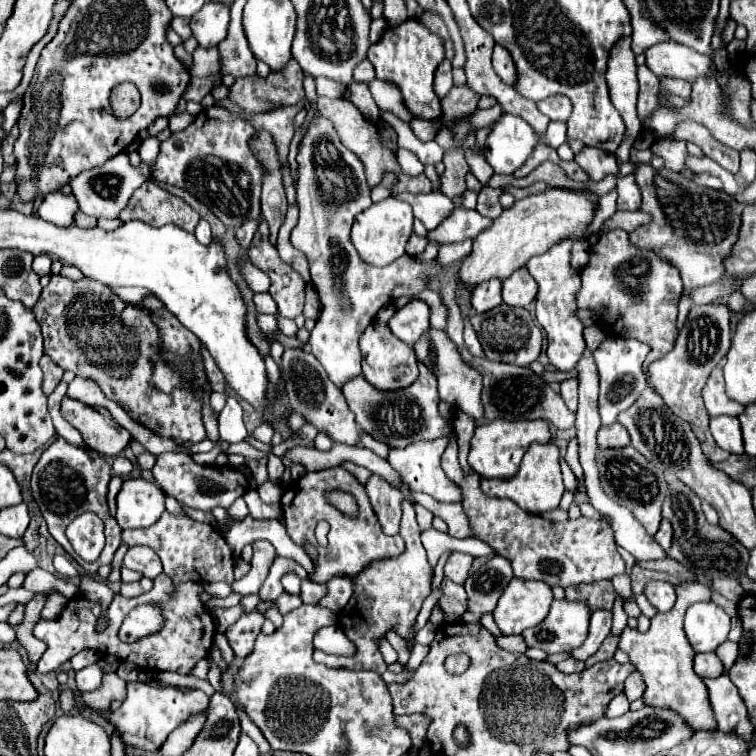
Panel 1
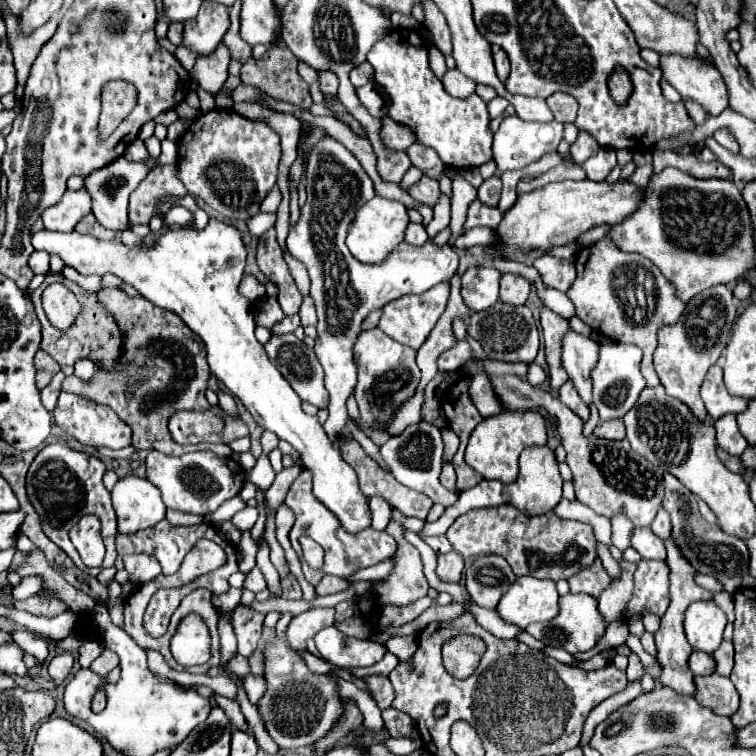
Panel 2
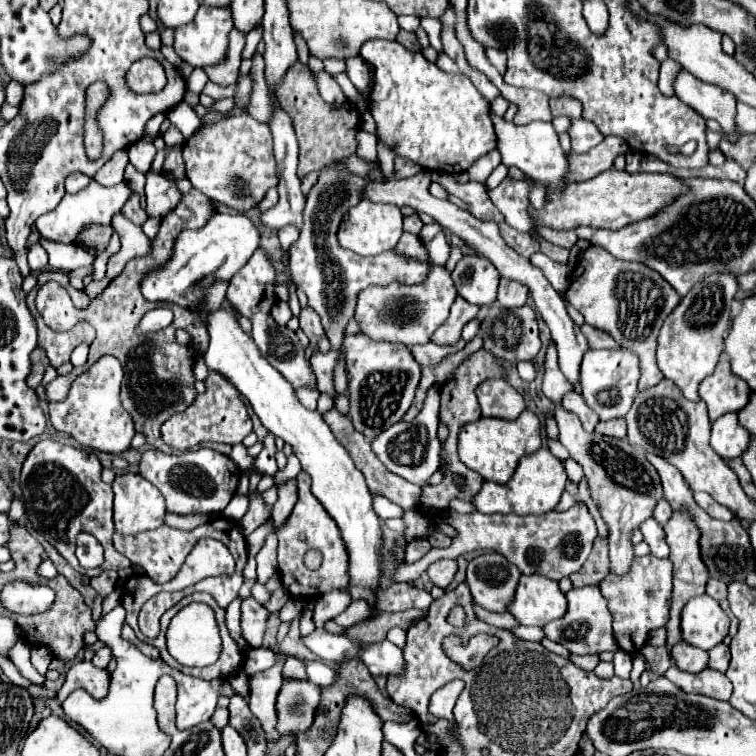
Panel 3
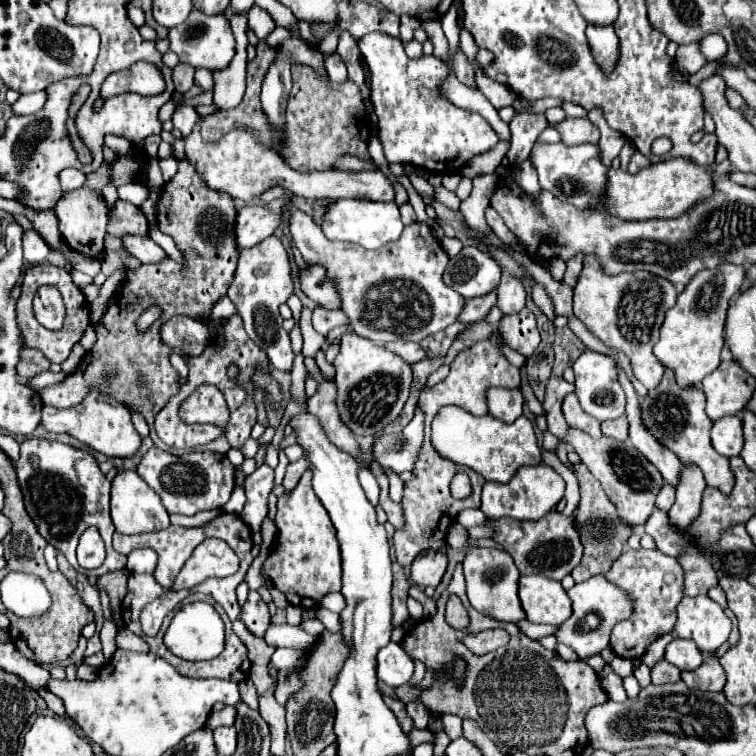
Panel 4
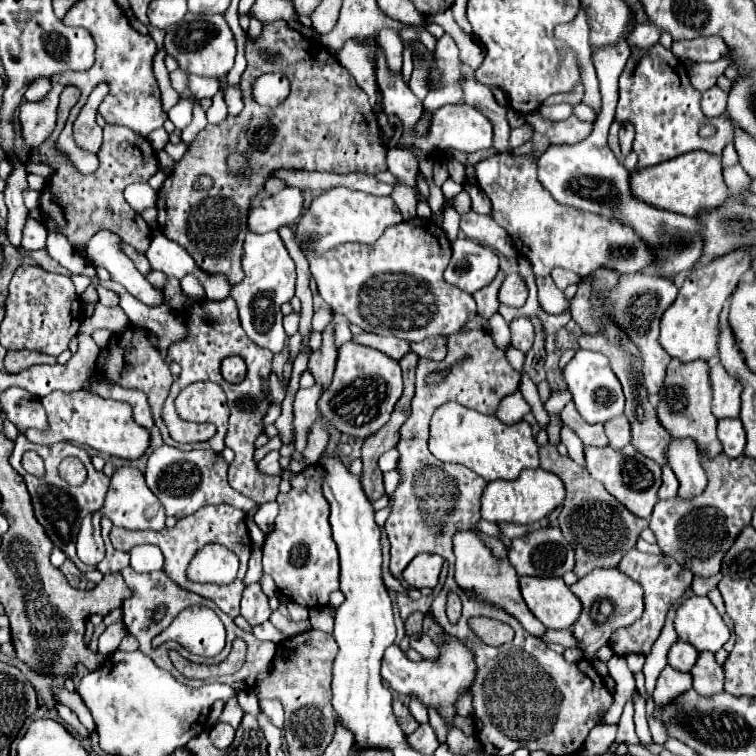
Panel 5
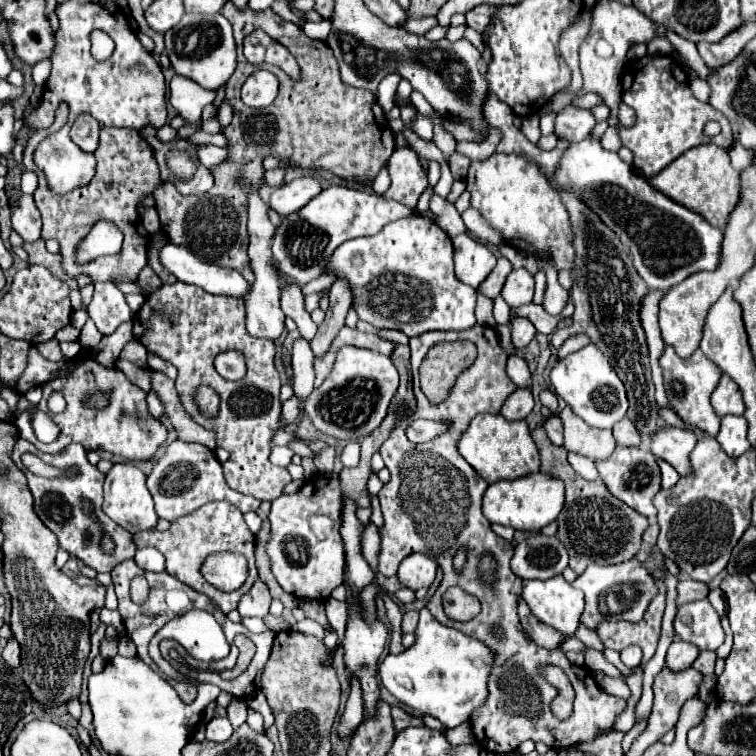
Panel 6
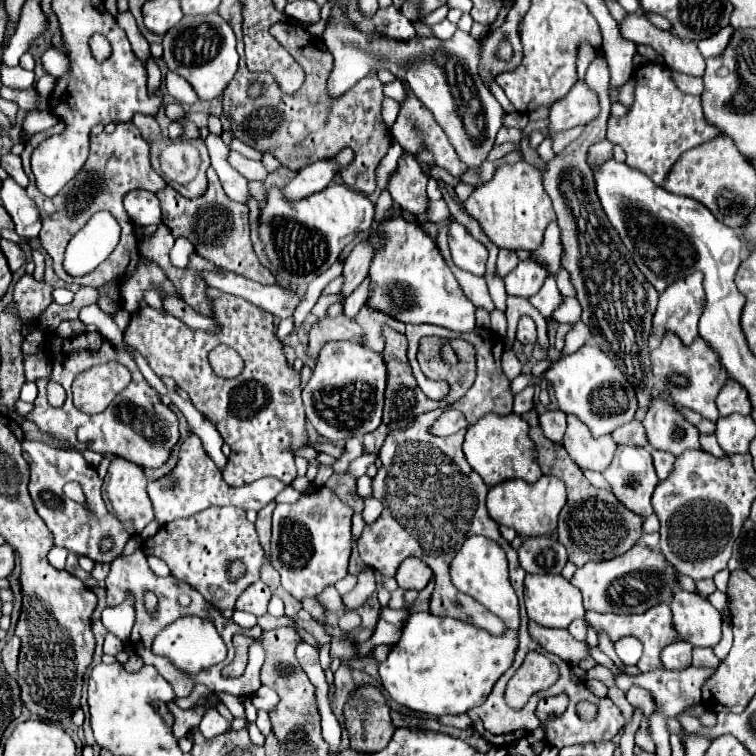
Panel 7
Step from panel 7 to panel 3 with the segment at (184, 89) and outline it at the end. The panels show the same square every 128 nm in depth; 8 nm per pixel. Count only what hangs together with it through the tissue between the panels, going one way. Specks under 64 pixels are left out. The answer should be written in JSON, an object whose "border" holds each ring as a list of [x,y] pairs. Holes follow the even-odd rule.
{"border":[[[194,68],[194,72],[192,72],[192,76],[188,78],[188,82],[186,82],[186,86],[188,86],[188,88],[190,88],[192,92],[196,92],[196,94],[200,94],[206,82],[208,82],[208,76],[206,76],[206,72],[204,72],[202,68]],[[180,102],[176,108],[168,112],[168,120],[182,132],[184,140],[188,140],[198,128],[200,128],[200,118],[198,114],[184,102]]]}

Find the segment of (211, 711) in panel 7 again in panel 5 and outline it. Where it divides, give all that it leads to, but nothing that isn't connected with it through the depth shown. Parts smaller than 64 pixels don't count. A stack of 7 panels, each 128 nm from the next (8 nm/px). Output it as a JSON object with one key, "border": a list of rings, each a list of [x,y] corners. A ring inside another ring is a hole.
{"border":[[[218,722],[216,726],[212,726],[210,730],[210,740],[216,748],[228,748],[234,740],[234,728],[226,722]]]}

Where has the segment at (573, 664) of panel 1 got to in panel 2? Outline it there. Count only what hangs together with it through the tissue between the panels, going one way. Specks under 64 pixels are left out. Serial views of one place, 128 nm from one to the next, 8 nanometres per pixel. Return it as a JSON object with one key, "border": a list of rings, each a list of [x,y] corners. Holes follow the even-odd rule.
{"border":[[[596,654],[594,658],[590,658],[590,660],[586,660],[586,662],[580,662],[578,666],[580,666],[580,668],[584,668],[584,670],[602,670],[602,668],[606,668],[606,666],[608,666],[608,660]]]}

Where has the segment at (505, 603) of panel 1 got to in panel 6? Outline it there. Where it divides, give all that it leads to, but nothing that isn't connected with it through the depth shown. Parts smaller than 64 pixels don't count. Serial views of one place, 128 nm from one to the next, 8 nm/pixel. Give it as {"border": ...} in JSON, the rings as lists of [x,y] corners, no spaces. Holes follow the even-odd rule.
{"border":[[[564,576],[524,580],[522,598],[540,622],[556,628],[560,634],[572,636],[578,628],[584,610],[584,594],[572,588]]]}

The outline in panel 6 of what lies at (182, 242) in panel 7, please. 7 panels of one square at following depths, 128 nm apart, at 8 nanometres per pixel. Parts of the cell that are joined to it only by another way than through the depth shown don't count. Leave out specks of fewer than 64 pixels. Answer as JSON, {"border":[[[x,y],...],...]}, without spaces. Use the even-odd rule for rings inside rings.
{"border":[[[168,242],[160,250],[160,262],[180,282],[196,284],[212,294],[244,298],[244,292],[248,292],[250,288],[250,282],[246,282],[244,276],[240,276],[240,272],[218,264],[202,262],[192,252],[188,252],[186,246],[176,246]]]}

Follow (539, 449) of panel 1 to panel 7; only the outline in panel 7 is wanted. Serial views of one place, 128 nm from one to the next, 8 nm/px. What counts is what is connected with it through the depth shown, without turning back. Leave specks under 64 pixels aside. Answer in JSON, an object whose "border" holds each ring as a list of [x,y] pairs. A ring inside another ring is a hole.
{"border":[[[542,476],[534,484],[526,484],[524,480],[506,480],[490,488],[486,496],[488,514],[500,524],[514,528],[520,536],[546,536],[556,530],[558,516],[566,504],[566,488],[558,478]]]}

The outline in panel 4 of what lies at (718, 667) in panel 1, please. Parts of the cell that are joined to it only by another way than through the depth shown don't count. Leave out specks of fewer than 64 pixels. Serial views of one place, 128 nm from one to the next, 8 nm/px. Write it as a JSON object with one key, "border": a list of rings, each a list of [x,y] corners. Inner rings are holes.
{"border":[[[676,638],[666,646],[666,660],[680,670],[696,670],[702,664],[704,656],[696,644],[692,644],[692,640]]]}

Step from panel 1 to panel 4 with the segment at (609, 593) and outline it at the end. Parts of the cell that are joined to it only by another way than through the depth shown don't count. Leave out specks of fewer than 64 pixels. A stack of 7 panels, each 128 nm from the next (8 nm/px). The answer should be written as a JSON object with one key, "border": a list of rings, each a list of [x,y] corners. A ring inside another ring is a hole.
{"border":[[[582,462],[572,464],[570,468],[576,474],[578,484],[580,484],[580,502],[576,506],[574,524],[576,524],[576,530],[580,532],[580,538],[584,540],[584,556],[582,556],[582,562],[572,570],[572,578],[576,582],[584,582],[590,576],[606,574],[610,570],[614,560],[622,554],[624,544],[630,538],[634,528],[628,528],[628,524],[624,524],[620,520],[620,516],[616,516],[616,506],[608,500],[608,496],[604,494],[600,482],[588,472],[588,468],[584,468]]]}

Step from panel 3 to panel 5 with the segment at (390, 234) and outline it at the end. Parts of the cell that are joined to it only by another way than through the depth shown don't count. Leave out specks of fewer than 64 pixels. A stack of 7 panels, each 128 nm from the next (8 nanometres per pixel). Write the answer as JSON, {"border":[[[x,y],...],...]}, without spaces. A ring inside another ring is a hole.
{"border":[[[332,188],[312,200],[306,214],[300,216],[300,222],[294,230],[294,238],[302,250],[310,248],[316,254],[324,254],[346,242],[374,244],[388,226],[400,222],[402,222],[400,210],[396,208],[390,196],[376,198],[372,194],[364,194],[348,188]]]}

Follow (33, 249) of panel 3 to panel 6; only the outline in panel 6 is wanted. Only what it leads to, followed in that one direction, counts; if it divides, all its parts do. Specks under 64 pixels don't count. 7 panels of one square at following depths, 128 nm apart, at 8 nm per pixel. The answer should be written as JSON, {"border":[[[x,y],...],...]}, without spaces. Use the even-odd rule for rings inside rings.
{"border":[[[18,194],[16,208],[10,208],[10,214],[12,214],[12,228],[24,238],[24,242],[36,242],[40,238],[42,222],[32,196]]]}

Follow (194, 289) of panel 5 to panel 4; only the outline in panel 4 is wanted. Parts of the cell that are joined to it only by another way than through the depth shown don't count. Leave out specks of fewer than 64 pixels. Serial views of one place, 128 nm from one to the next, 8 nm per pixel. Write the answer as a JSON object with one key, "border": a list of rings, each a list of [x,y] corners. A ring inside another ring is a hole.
{"border":[[[156,225],[150,227],[149,237],[152,238],[152,240],[154,240],[166,252],[166,254],[178,264],[184,264],[183,256],[176,247],[174,240],[170,236],[162,233]]]}

